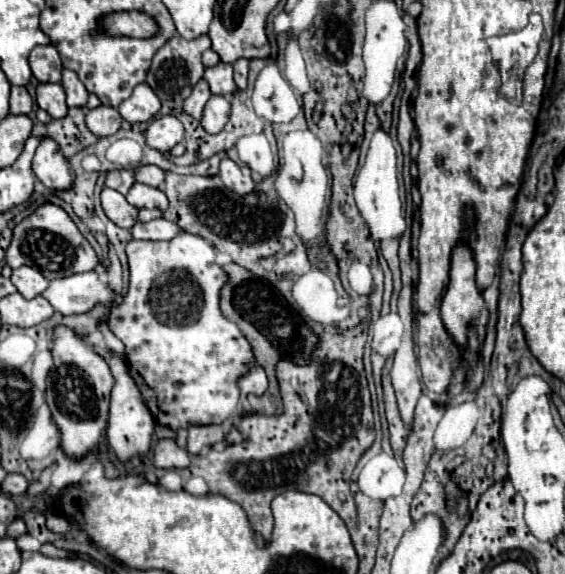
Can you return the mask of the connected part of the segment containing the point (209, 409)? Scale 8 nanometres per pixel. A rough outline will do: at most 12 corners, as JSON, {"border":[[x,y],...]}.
{"border":[[187,232],[129,240],[109,314],[157,424],[221,424],[253,360]]}

